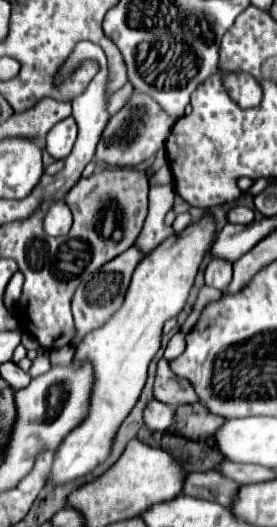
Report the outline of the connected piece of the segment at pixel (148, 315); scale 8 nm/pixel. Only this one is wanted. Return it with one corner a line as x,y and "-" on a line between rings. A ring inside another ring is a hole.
207,217
199,223
191,223
185,231
165,239
137,265
123,307
115,311
105,325
87,333
75,347
73,363
89,363
93,367
89,411
83,423
79,423
59,445
51,473
47,475
47,485
61,487
69,481
85,477
95,467
105,463
105,459
111,455
117,431
137,405
147,381
149,363
161,347
163,323
181,313
195,281
199,263
205,253
209,253
213,235
215,223
211,217

